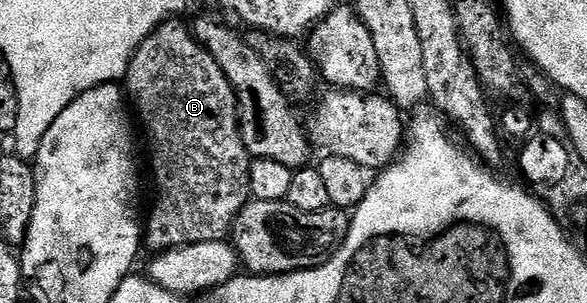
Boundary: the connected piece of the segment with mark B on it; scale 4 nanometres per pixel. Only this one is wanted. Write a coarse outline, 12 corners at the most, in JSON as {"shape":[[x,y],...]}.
{"shape":[[181,19],[123,78],[153,152],[153,251],[250,200],[237,96]]}

